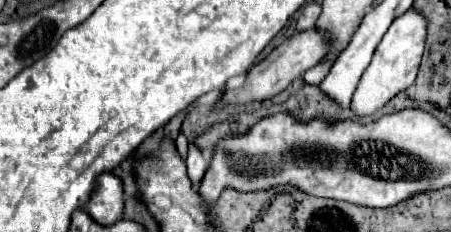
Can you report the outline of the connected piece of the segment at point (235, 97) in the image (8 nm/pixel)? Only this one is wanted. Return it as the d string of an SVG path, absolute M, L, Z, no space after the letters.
M317 27L307 29L307 31L299 31L293 37L289 37L285 43L281 43L277 49L271 51L271 55L259 63L257 67L253 67L247 77L245 77L245 85L241 89L235 91L225 91L221 105L239 105L239 103L253 103L253 101L265 101L275 97L277 93L281 93L283 89L287 89L287 85L297 79L303 77L303 73L311 67L315 67L327 53L329 53L329 45L331 45L331 33L321 31Z

